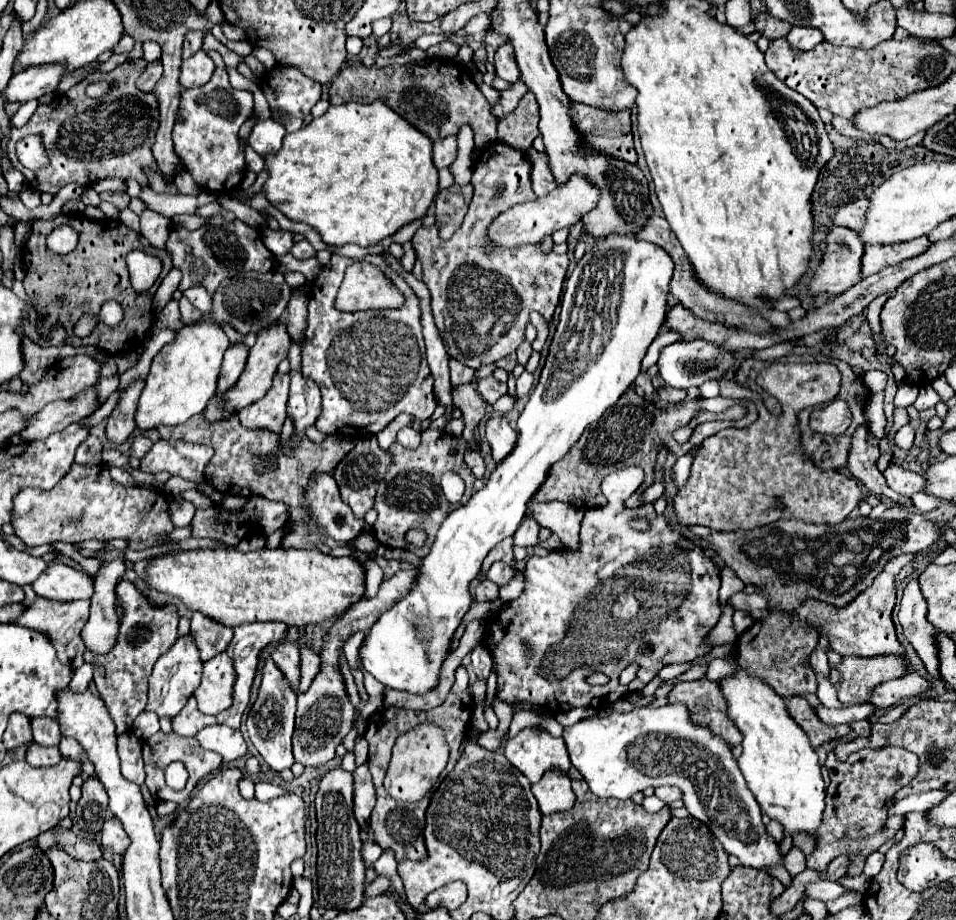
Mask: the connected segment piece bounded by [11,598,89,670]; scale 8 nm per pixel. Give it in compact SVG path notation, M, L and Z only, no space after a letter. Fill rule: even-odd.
M37 598L33 604L29 604L25 608L25 614L21 614L21 618L15 618L11 624L43 632L53 642L57 658L65 666L69 666L71 670L77 670L83 664L85 646L81 642L81 630L85 626L87 618L89 618L89 600L75 600L75 602L61 604L61 602L51 602L51 600L45 600L45 598Z

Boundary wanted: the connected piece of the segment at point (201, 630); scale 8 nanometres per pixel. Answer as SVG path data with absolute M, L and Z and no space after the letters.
M195 612L191 618L191 636L195 640L201 660L207 662L213 656L217 656L219 652L225 652L227 644L233 638L233 628L221 626L221 624L213 622L211 618Z

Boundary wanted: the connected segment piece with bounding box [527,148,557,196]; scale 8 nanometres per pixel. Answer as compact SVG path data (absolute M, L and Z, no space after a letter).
M533 148L527 152L529 160L533 162L533 172L531 172L531 188L537 196L545 196L547 192L553 190L553 186L557 186L551 170L549 170L549 160L547 154L539 154Z

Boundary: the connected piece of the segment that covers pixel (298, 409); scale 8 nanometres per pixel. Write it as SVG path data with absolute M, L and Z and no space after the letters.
M289 372L291 392L287 412L295 424L295 440L299 442L305 436L305 428L311 426L321 412L321 394L317 384L303 376L303 372Z

